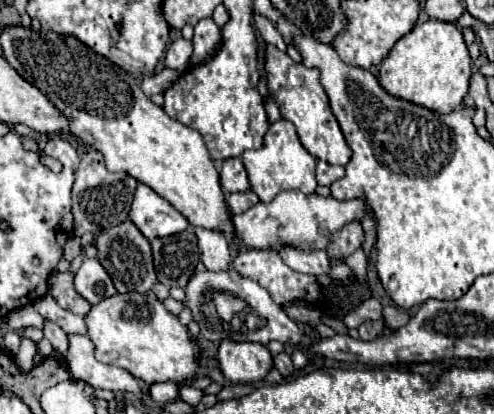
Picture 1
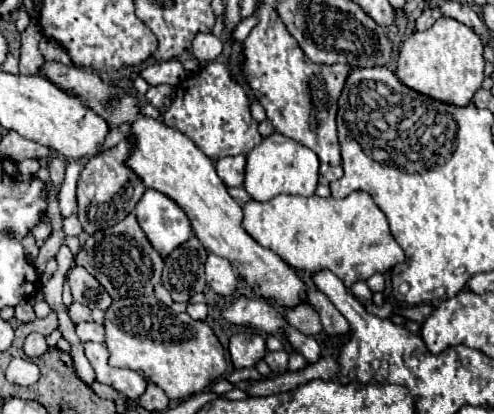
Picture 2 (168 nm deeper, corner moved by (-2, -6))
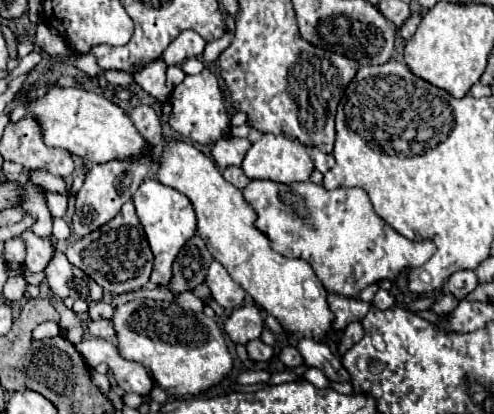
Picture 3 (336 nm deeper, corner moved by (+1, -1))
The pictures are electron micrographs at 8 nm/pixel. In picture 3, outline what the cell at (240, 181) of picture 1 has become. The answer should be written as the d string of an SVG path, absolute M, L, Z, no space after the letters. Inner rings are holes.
M225 137L225 139L219 139L213 149L211 149L211 155L213 159L217 161L217 165L221 169L225 169L227 165L241 165L247 149L251 147L251 141L249 139L239 139L239 137Z

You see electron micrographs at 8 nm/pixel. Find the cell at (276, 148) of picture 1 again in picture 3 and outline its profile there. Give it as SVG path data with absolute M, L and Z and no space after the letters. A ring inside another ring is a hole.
M261 135L251 149L247 151L241 169L247 173L249 179L269 179L269 181L279 181L279 183L291 183L291 181L307 181L313 167L313 161L309 159L307 147L301 145L295 139L283 137L283 135Z

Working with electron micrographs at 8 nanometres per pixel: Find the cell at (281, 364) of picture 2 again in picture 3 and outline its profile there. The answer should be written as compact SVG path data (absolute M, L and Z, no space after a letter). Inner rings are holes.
M253 339L245 347L247 347L249 359L257 361L257 363L267 363L271 359L271 355L273 355L273 347L265 345L261 339Z

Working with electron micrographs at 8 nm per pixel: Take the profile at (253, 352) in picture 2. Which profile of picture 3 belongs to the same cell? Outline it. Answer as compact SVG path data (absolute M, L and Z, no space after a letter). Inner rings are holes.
M247 303L235 309L225 321L225 331L233 343L247 343L251 339L259 339L263 331L263 317L255 303Z

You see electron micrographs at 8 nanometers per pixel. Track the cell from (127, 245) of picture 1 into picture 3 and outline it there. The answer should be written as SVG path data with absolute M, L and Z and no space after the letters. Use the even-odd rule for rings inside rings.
M127 201L117 213L117 217L113 217L107 225L69 245L65 249L65 255L69 263L83 269L95 283L99 283L105 291L113 295L141 289L149 281L153 269L153 253L149 249L145 231L137 219L133 201Z

